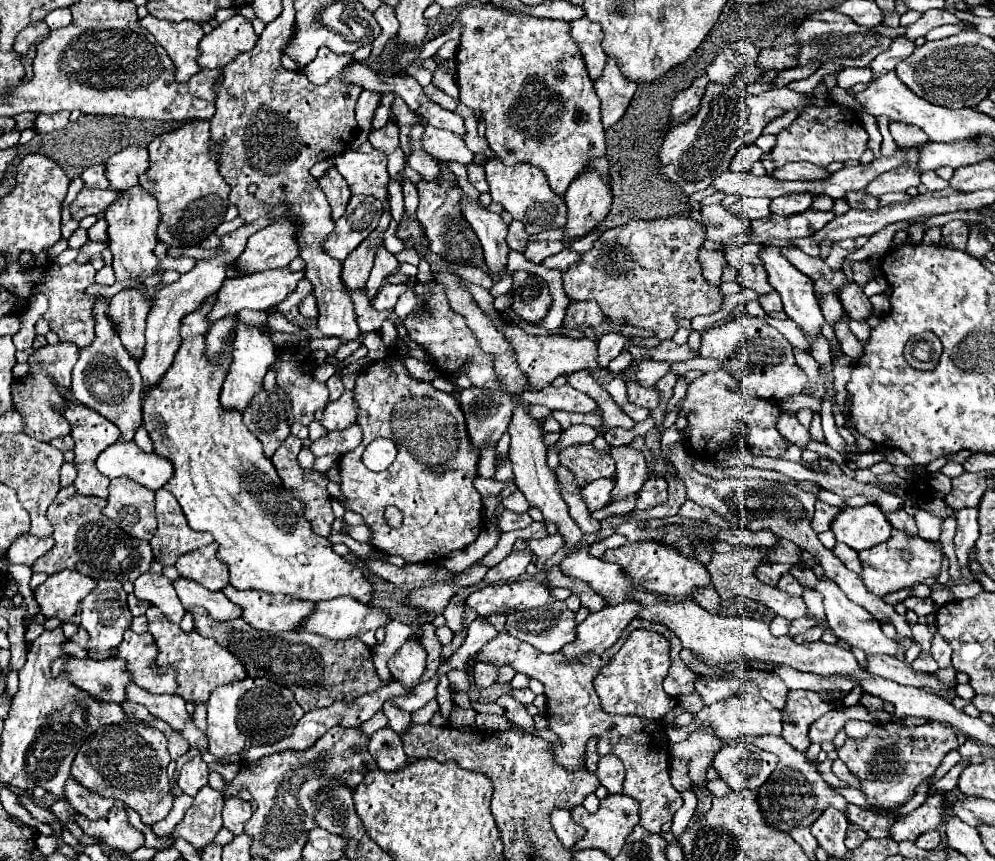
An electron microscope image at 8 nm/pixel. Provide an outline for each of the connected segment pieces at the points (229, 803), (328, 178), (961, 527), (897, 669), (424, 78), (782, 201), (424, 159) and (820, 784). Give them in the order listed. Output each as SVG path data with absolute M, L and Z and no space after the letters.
M229 797L229 799L225 799L225 807L223 807L223 827L227 827L233 835L241 835L243 825L251 817L251 813L253 811L251 811L249 801Z
M329 167L327 173L317 181L319 187L323 189L329 205L331 205L331 219L339 219L345 213L345 205L351 197L351 191L345 183L345 179L337 173L335 167Z
M977 509L957 511L957 535L955 535L955 555L959 565L969 565L969 551L979 537L977 525Z
M867 655L865 663L867 663L867 671L871 671L873 675L881 675L885 679L893 679L893 681L897 681L901 685L931 687L937 695L949 695L949 693L953 693L951 687L939 683L935 677L931 677L927 673L913 671L911 667L907 667L897 657L891 657L891 655Z
M410 65L405 72L410 74L412 77L415 77L422 87L425 87L432 82L433 74L429 70L418 69L414 65Z
M809 191L803 193L791 193L791 195L783 195L771 201L771 213L777 215L793 215L793 213L801 213L807 211L813 203L813 197Z
M413 123L409 131L409 157L407 157L407 167L417 171L421 179L427 181L437 181L441 177L441 161L433 155L429 155L423 145L421 145L421 135L423 135L423 125Z
M745 737L743 741L747 743L755 743L759 749L771 751L779 757L779 765L775 767L775 771L771 773L769 781L765 781L759 791L757 791L757 803L761 807L761 813L765 817L765 821L773 827L773 829L795 829L795 827L811 827L811 823L821 815L821 811L831 805L839 809L844 815L847 811L848 802L833 789L829 789L829 785L823 781L823 777L817 773L813 763L807 763L805 755L795 751L791 745L785 743L785 739L781 737Z

